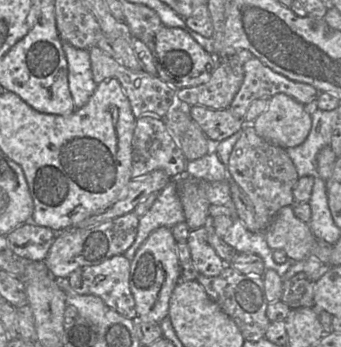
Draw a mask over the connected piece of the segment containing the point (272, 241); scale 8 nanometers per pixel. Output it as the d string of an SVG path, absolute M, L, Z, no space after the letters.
M291 205L278 212L263 234L271 249L283 250L295 262L310 255L315 241L309 224L296 217Z

